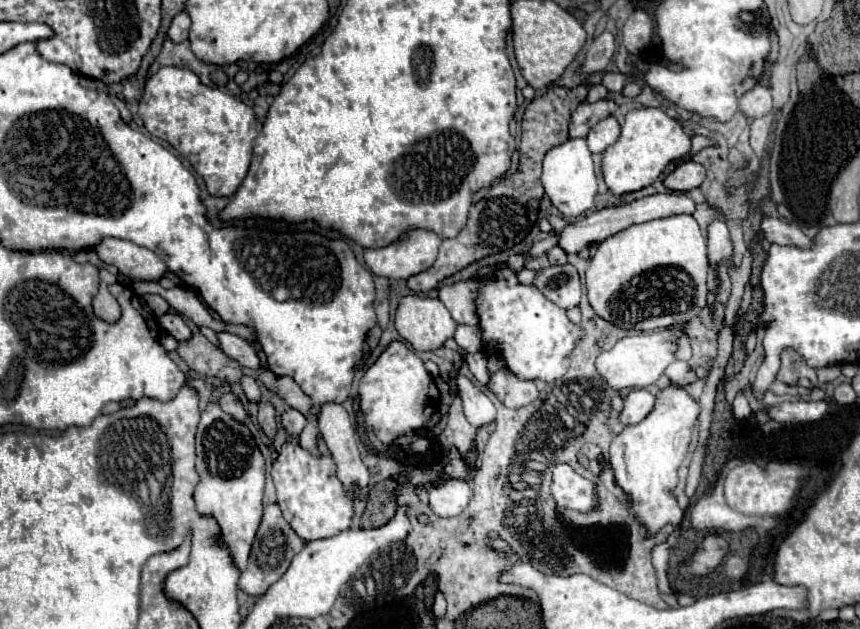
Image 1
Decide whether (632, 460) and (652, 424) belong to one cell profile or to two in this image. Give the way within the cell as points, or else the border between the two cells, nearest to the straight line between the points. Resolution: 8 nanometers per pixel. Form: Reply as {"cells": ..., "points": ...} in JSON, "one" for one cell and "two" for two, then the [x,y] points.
{"cells":"one","points":[[649,446]]}

